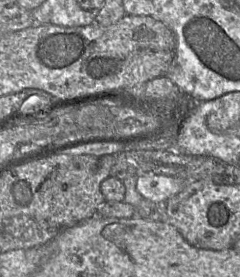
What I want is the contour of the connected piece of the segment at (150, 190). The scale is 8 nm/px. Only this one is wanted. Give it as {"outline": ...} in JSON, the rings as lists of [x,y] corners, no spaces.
{"outline":[[[141,174],[137,177],[136,189],[142,198],[158,204],[180,193],[188,184],[178,177]]]}

